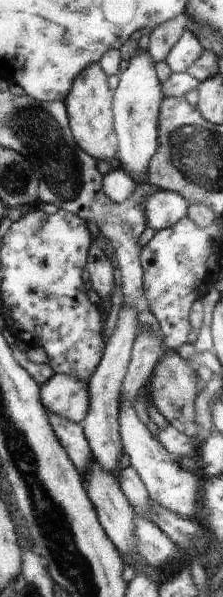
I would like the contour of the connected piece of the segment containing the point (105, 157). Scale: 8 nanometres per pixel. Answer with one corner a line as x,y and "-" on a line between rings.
101,66
90,67
73,83
69,97
64,102
68,106
69,128
78,147
94,161
110,163
117,157
117,136
112,132
113,97
108,90
106,76

